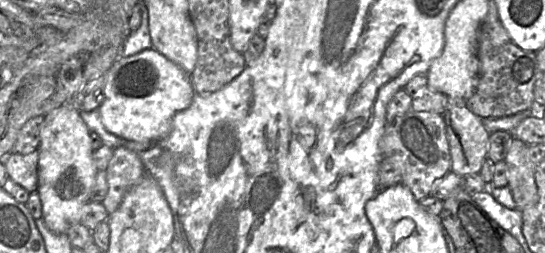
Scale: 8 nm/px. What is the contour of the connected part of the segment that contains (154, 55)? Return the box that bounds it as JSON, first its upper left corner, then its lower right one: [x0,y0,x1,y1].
[98,47,195,142]

